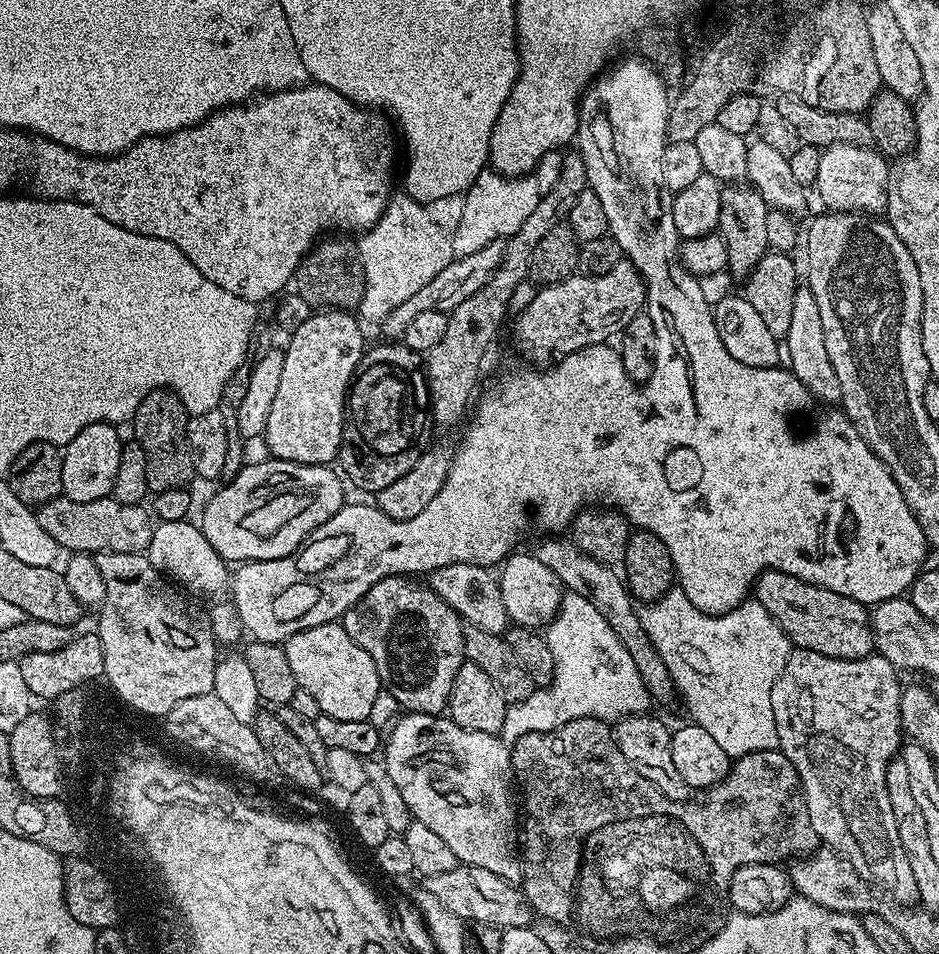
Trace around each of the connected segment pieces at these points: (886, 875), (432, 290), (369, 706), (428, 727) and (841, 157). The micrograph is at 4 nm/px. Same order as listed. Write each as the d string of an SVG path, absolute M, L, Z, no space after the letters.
M796 648L788 656L786 666L782 666L778 682L774 682L770 706L774 706L779 749L798 770L806 810L821 841L843 857L847 867L849 864L866 883L881 888L898 903L912 906L918 900L918 882L914 882L910 858L906 858L906 850L902 850L902 838L898 838L898 822L890 806L890 794L886 794L888 763L897 759L902 748L902 683L896 675L897 667L879 654L863 656L857 660L843 660L830 658L821 652Z
M494 240L486 246L482 246L482 250L478 250L477 253L453 258L446 266L446 270L441 270L431 282L426 282L426 286L422 286L422 290L418 290L418 294L406 298L406 302L402 302L402 306L390 310L390 314L382 322L382 328L388 335L385 337L403 337L406 326L410 326L410 321L417 314L422 314L422 310L438 310L439 312L450 313L454 310L454 306L458 306L458 302L462 302L462 298L470 298L470 294L474 294L474 290L482 290L482 286L486 286L486 282L502 262L504 246L504 240Z
M335 622L318 626L311 626L300 633L294 634L282 644L286 659L290 662L290 670L294 670L296 687L306 690L318 702L321 713L330 718L346 718L346 722L358 722L368 719L373 709L374 698L382 689L380 675L374 666L374 658L346 634L343 623Z
M408 712L407 714L401 715L399 719L391 725L390 731L392 733L387 733L386 743L382 748L382 763L388 772L388 777L390 782L394 782L394 786L398 786L398 794L402 794L402 802L406 802L408 807L408 812L412 815L413 820L422 822L422 826L430 826L430 830L434 830L434 834L438 834L438 838L442 838L442 842L446 842L446 846L450 846L450 850L454 850L457 861L462 864L469 864L470 866L482 866L482 870L490 870L490 874L498 874L498 878L506 878L510 883L514 885L519 885L522 880L522 856L518 851L518 808L512 805L512 792L514 796L514 777L512 775L512 754L509 745L505 743L499 735L491 736L490 734L478 734L474 730L466 730L462 726L458 726L452 720L449 720L447 715L444 714L433 714L431 712Z
M834 143L821 151L814 188L831 212L863 210L876 216L887 209L889 167L887 157L873 147Z

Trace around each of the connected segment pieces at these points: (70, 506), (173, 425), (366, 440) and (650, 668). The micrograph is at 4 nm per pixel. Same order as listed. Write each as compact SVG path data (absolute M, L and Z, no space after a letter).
M61 494L58 498L39 505L34 513L38 526L42 526L42 530L46 530L46 534L50 534L50 538L54 538L61 549L72 554L144 554L150 546L154 527L153 517L141 505L123 504L111 496L103 496L94 502L74 502Z
M156 388L146 394L146 398L142 398L138 410L132 415L130 427L136 435L133 436L135 443L140 444L146 454L146 482L149 493L188 488L191 480L194 480L196 471L186 442L188 417L182 402L169 388Z
M384 342L388 344L380 344L377 348L369 347L365 351L364 356L360 359L360 367L358 375L353 379L351 388L348 389L348 398L346 401L346 415L344 417L344 433L342 434L342 442L340 443L340 455L338 457L339 471L346 477L347 483L353 484L356 488L361 488L364 492L375 494L382 491L386 486L390 486L390 482L398 482L398 478L402 478L402 474L406 474L406 470L410 470L410 466L414 466L414 462L418 462L418 458L423 454L428 436L428 428L430 429L430 405L428 402L428 382L422 367L421 353L410 350L403 342Z
M544 538L544 541L534 548L534 555L538 558L538 562L542 562L542 566L554 570L554 574L567 591L582 594L582 598L592 600L594 606L598 606L598 614L602 614L602 618L606 618L606 622L610 622L610 630L614 630L614 634L618 634L622 646L626 646L626 650L630 650L630 658L634 658L634 666L638 666L638 674L648 687L649 693L655 699L657 696L660 700L666 699L670 694L673 695L672 676L668 673L668 667L662 662L662 658L656 652L656 647L650 642L650 638L642 626L640 613L634 605L633 597L628 591L621 573L615 567L598 562L587 556L585 552L580 552L578 546L568 538Z

